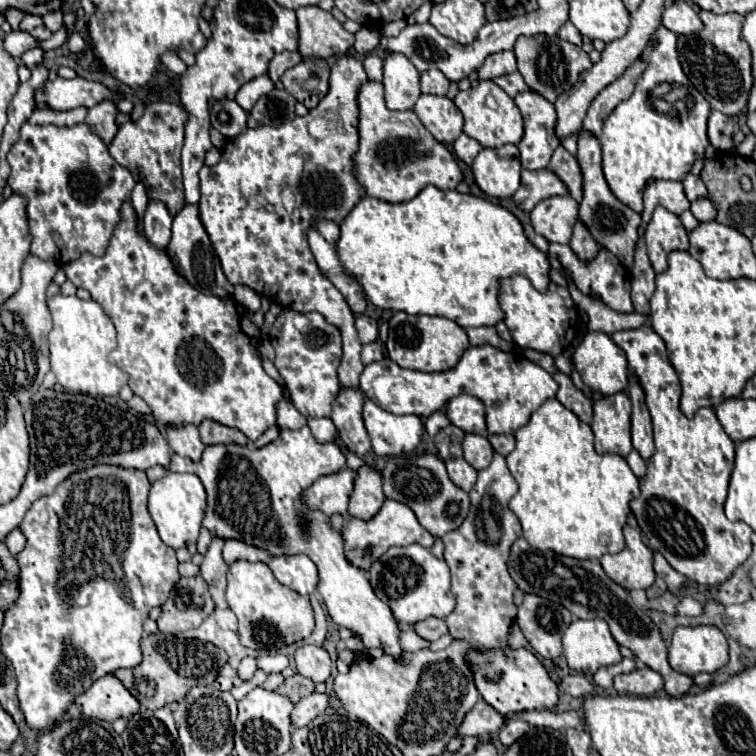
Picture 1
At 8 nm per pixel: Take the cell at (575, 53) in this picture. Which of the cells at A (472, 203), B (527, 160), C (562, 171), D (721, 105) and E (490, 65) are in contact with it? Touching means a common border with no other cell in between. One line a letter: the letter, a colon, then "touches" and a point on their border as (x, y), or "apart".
A: apart
B: touches (542, 96)
C: apart
D: apart
E: touches (515, 58)

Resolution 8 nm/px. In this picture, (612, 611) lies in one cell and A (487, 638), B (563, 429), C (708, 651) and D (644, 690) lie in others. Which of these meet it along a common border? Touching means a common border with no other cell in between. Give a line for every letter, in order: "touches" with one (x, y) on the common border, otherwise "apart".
A: touches (507, 562)
B: touches (556, 552)
C: touches (671, 666)
D: touches (656, 671)

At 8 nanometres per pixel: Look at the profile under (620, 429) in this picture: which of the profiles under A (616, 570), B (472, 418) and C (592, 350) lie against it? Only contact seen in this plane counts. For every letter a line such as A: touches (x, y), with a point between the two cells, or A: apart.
A: apart
B: apart
C: touches (613, 393)

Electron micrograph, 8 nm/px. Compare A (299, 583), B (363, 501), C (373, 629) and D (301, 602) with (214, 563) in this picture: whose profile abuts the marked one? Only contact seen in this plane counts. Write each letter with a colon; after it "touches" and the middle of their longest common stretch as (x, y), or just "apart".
A: apart
B: apart
C: touches (218, 535)
D: touches (225, 587)

